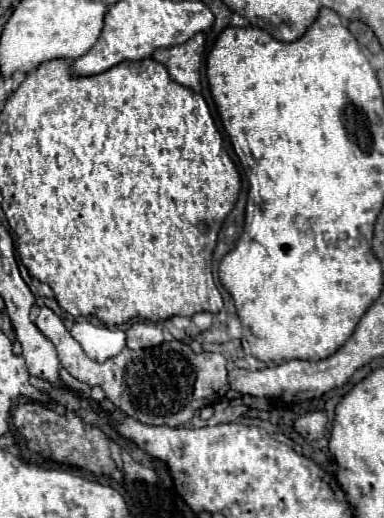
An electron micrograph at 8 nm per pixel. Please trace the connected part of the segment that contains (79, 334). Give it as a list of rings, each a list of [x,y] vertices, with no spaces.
[[[77,320],[71,328],[71,336],[83,346],[85,354],[95,362],[105,362],[113,358],[121,348],[125,348],[125,332],[119,328],[109,328],[93,320]]]

